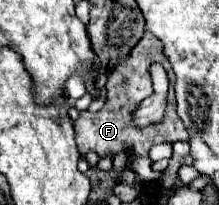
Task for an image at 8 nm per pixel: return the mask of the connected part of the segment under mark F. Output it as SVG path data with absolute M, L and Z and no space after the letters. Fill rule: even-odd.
M146 32L142 36L142 40L138 42L138 48L134 48L134 52L130 54L130 60L124 60L112 74L110 74L110 80L106 84L106 92L108 92L108 98L106 98L106 104L98 110L98 112L92 113L89 111L81 111L78 120L74 122L74 132L76 132L76 144L78 144L78 150L80 154L86 154L86 152L96 152L98 156L104 156L106 152L112 152L112 154L118 154L118 152L124 152L124 150L130 150L134 156L148 156L148 150L150 146L154 144L160 144L160 142L168 142L168 144L174 144L178 140L188 140L188 132L182 124L182 120L178 118L176 114L176 98L174 98L174 72L170 68L170 62L168 58L164 56L164 50L162 50L162 42ZM152 62L160 62L166 70L168 70L168 76L170 76L170 90L168 90L168 106L166 106L166 112L164 112L164 120L158 124L158 126L144 126L144 128L138 128L134 124L130 124L130 116L134 114L134 110L138 108L138 104L148 98L152 94L152 80L150 80L150 64Z

